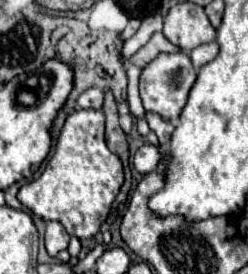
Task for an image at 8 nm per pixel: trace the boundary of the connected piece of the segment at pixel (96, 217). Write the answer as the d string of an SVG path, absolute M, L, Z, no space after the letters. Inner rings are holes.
M79 109L65 119L55 155L47 163L47 171L21 187L17 199L37 217L45 221L59 221L69 235L89 239L99 233L99 227L107 219L121 185L123 167L119 157L107 149L103 111Z

